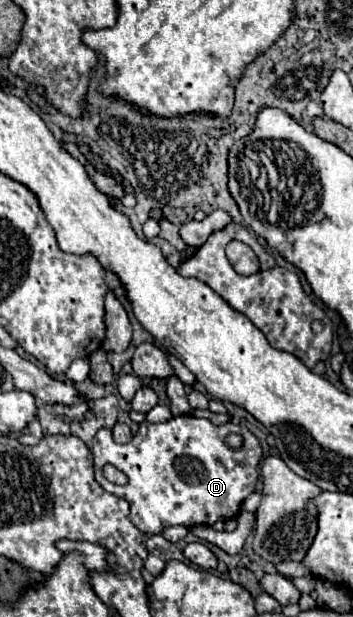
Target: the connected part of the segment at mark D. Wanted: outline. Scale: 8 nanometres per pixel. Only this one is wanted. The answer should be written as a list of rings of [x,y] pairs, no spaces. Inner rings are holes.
[[[188,413],[188,415],[172,417],[170,421],[164,421],[164,423],[148,423],[148,421],[142,421],[142,423],[138,425],[138,433],[136,433],[136,435],[132,437],[132,441],[126,443],[126,445],[116,443],[116,441],[112,439],[112,433],[110,433],[108,429],[100,429],[100,431],[96,433],[96,437],[94,437],[92,453],[94,453],[96,481],[98,481],[108,493],[126,499],[126,501],[130,503],[130,519],[132,519],[132,523],[134,523],[142,533],[150,533],[150,535],[154,535],[154,533],[162,533],[166,527],[172,527],[172,525],[182,525],[182,527],[188,527],[188,529],[192,529],[192,527],[196,527],[196,525],[208,525],[208,527],[210,527],[210,525],[214,525],[214,523],[220,521],[220,519],[226,521],[226,519],[236,517],[238,511],[240,511],[240,503],[242,503],[250,493],[256,491],[256,483],[258,483],[258,463],[262,461],[262,445],[260,445],[260,441],[256,439],[256,435],[250,433],[246,427],[240,427],[240,425],[234,425],[234,423],[228,423],[228,425],[214,425],[214,423],[210,423],[208,419],[198,419],[198,417],[190,415],[190,413]],[[232,431],[234,431],[234,433],[240,433],[240,435],[244,437],[244,445],[242,445],[238,451],[232,451],[232,449],[224,443],[224,437],[226,437],[228,433],[232,433]],[[106,463],[110,463],[110,465],[114,465],[116,469],[120,469],[120,471],[128,477],[128,485],[120,487],[120,485],[110,483],[110,481],[104,477],[104,473],[102,473],[102,469],[104,469]]]

